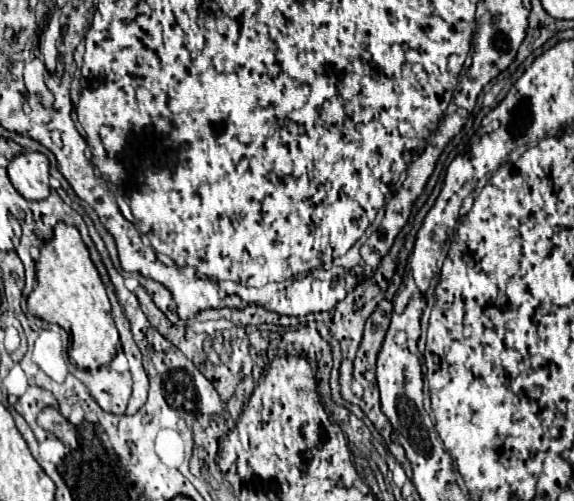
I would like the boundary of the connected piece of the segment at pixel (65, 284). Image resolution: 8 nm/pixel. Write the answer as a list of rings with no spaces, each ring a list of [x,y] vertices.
[[[58,222],[54,238],[42,246],[36,262],[38,286],[28,296],[28,312],[46,322],[62,326],[70,334],[68,356],[78,368],[98,368],[108,364],[120,343],[119,333],[110,316],[110,302],[100,274],[90,260],[88,248],[74,226]]]

